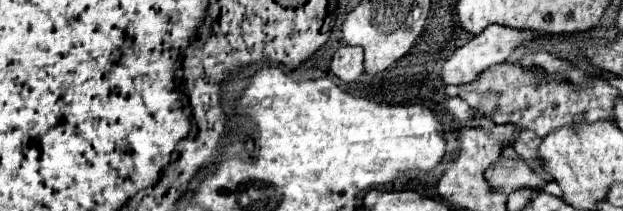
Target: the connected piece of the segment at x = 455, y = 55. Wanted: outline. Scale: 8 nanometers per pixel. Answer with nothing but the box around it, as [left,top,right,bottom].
[440,24,536,84]

